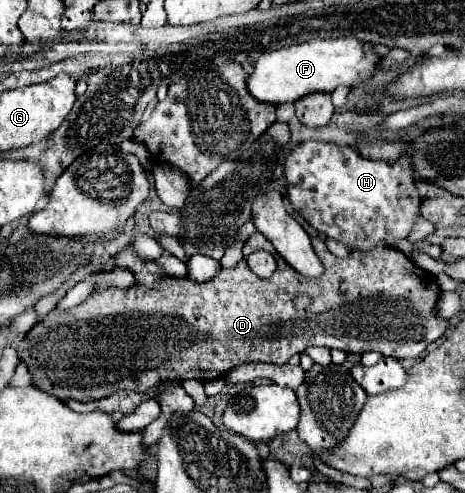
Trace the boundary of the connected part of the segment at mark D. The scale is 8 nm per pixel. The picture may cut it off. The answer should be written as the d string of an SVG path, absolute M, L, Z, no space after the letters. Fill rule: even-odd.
M254 232L244 244L244 258L234 268L222 268L212 280L196 282L190 276L162 278L152 288L144 284L134 284L132 288L102 288L94 290L82 304L60 310L54 308L44 316L18 344L20 362L28 366L32 384L56 396L58 400L78 400L92 402L106 398L120 390L146 392L168 380L196 378L208 382L214 378L224 378L228 370L240 366L242 362L274 362L286 364L294 354L302 354L308 346L338 348L344 352L364 354L380 352L392 358L418 358L426 344L436 342L448 328L448 320L438 316L440 286L436 278L418 268L406 254L396 248L380 246L376 250L354 250L348 258L336 258L328 252L322 238L312 238L314 252L324 264L324 272L316 278L300 276L284 258L278 256L272 244ZM266 250L276 258L278 270L270 278L258 278L250 272L246 256L252 252ZM296 294L310 294L312 306L306 312L298 312L292 306Z

